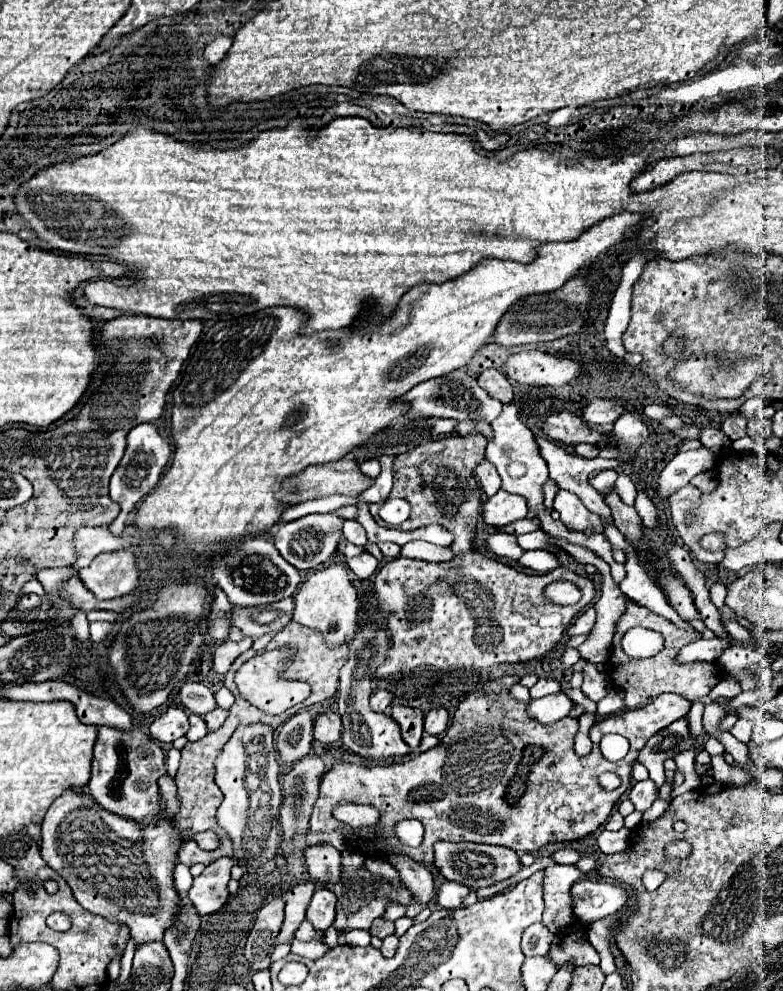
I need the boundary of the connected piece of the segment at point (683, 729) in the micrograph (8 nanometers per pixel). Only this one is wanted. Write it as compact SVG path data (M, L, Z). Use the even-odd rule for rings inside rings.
M685 718L669 724L665 730L657 732L643 750L637 756L637 762L641 762L649 770L649 778L661 786L665 782L665 772L663 772L663 762L667 758L675 758L679 752L691 748L695 740L689 734L689 724Z

